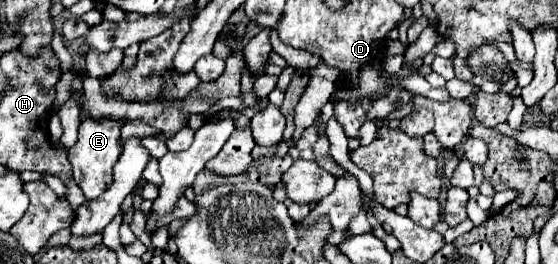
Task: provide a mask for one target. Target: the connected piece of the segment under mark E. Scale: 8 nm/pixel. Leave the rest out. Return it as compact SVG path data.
M86 119L78 127L78 143L68 149L68 159L74 169L74 181L84 191L88 199L94 199L106 191L106 187L112 183L112 167L118 161L120 149L120 129L124 121L120 119Z

